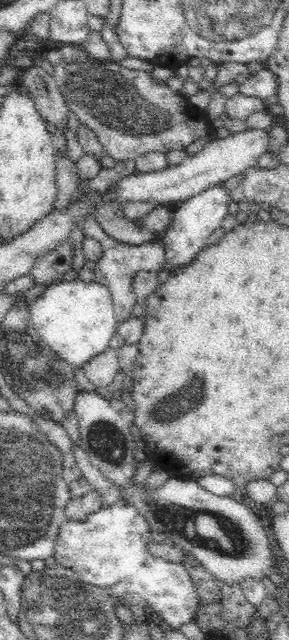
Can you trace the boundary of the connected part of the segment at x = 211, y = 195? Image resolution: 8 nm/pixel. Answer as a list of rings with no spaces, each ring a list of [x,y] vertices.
[[[216,184],[206,191],[201,191],[197,196],[192,196],[174,205],[172,207],[174,217],[162,236],[164,258],[167,264],[177,266],[178,270],[190,264],[198,256],[198,252],[208,245],[208,237],[221,227],[222,220],[229,215],[228,207],[231,202],[232,199],[223,184]]]

